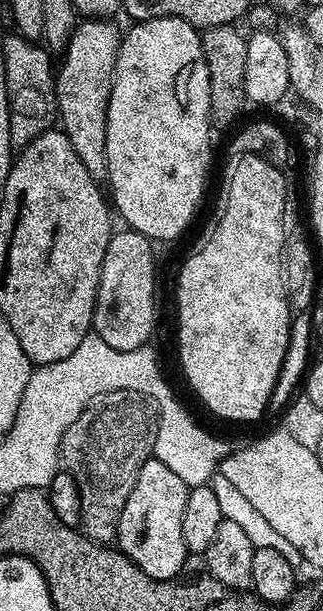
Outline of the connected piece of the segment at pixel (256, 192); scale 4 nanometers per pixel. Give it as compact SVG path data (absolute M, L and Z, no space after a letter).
M243 154L236 159L233 171L229 174L229 187L225 190L225 207L209 234L209 239L186 260L177 274L177 354L181 357L181 370L189 381L189 386L201 397L201 402L213 414L226 418L229 422L253 422L262 413L269 409L269 397L277 383L277 377L283 364L283 356L287 352L289 343L289 327L291 325L291 311L289 301L283 288L281 275L281 250L283 244L283 208L290 197L289 190L285 187L285 178L282 167L267 164L254 154Z

